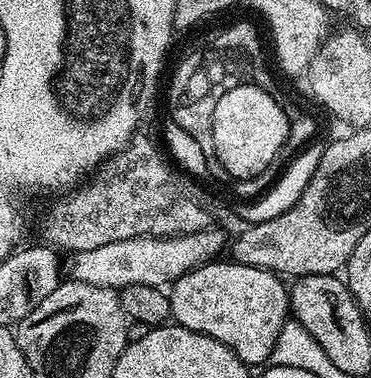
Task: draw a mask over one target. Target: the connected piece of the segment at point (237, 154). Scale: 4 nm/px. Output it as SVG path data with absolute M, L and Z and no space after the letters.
M238 82L223 94L220 102L216 102L216 114L212 114L212 138L216 158L220 158L220 166L224 166L231 181L254 177L278 160L278 151L286 146L289 134L289 120L278 99L277 95L266 93L251 82Z

